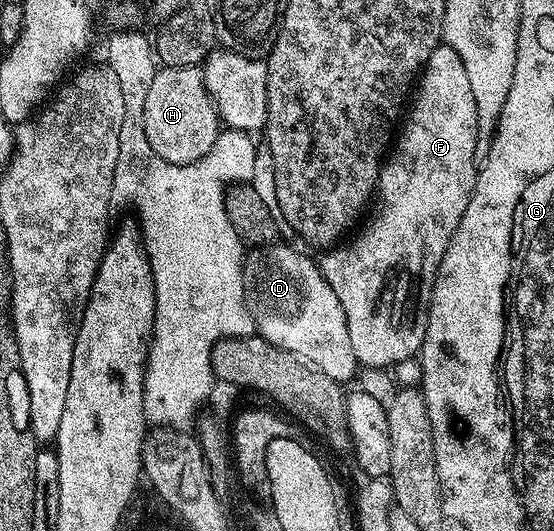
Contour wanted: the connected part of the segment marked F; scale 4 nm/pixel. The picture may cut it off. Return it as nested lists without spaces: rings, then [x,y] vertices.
[[[442,42],[430,54],[427,64],[422,69],[422,75],[415,85],[414,95],[411,97],[410,107],[407,109],[403,124],[404,129],[401,132],[399,129],[398,139],[395,141],[395,144],[397,143],[396,157],[393,160],[388,158],[383,161],[380,178],[376,181],[378,195],[374,200],[376,213],[373,214],[372,221],[361,230],[360,236],[354,237],[349,244],[337,243],[332,249],[325,251],[328,253],[318,262],[320,272],[323,273],[324,278],[342,304],[342,314],[346,316],[346,330],[350,330],[350,346],[354,346],[357,361],[361,365],[369,364],[372,368],[391,369],[398,362],[411,360],[419,353],[428,325],[428,303],[432,297],[432,283],[436,280],[436,271],[446,254],[446,246],[450,242],[454,230],[458,230],[458,222],[462,222],[462,214],[466,214],[466,206],[470,202],[472,191],[476,185],[478,162],[474,158],[474,142],[478,142],[478,110],[474,107],[474,93],[470,91],[470,77],[466,74],[466,66],[462,66],[462,58],[458,58],[458,54],[449,44]]]

